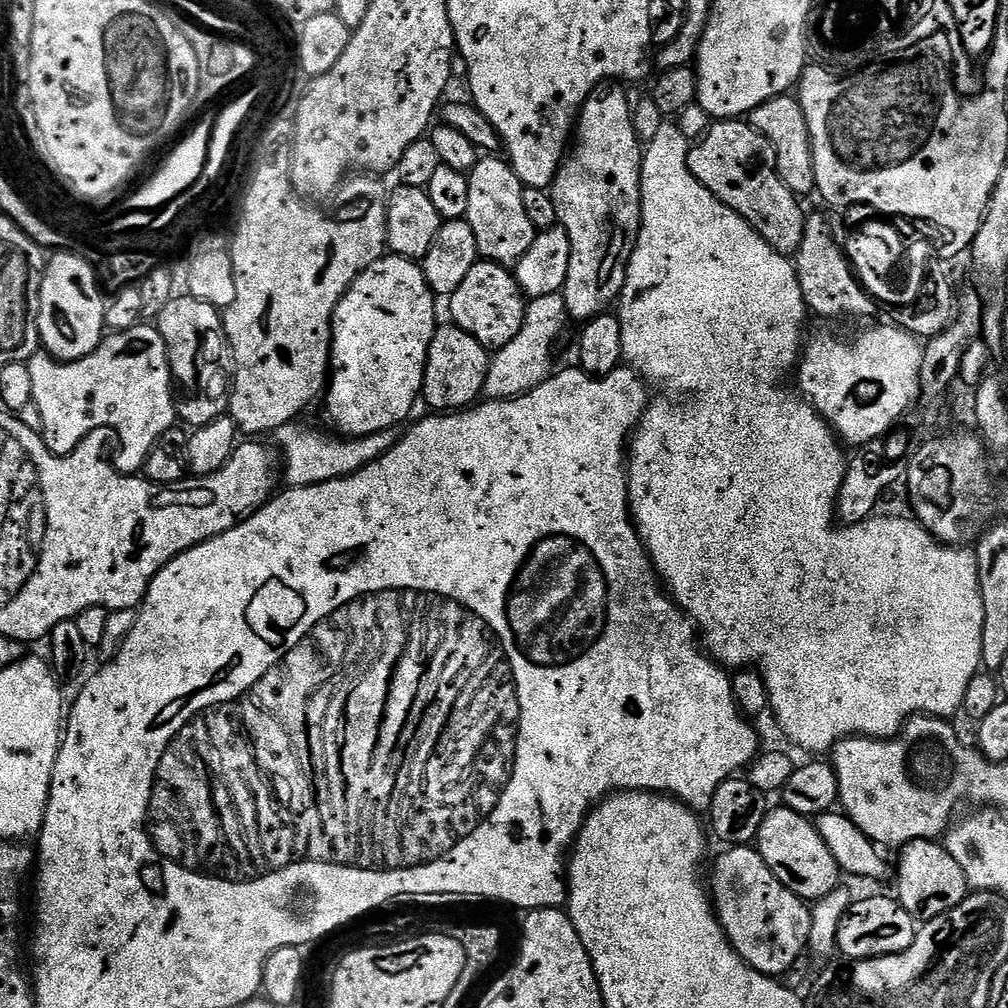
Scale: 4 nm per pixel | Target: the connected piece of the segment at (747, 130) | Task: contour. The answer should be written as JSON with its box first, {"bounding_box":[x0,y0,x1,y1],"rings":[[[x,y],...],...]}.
{"bounding_box":[688,118,806,258],"rings":[[[740,118],[731,120],[716,120],[713,128],[704,136],[700,145],[693,147],[688,153],[688,168],[702,182],[702,186],[710,189],[719,200],[730,210],[737,212],[750,226],[764,239],[778,254],[789,258],[795,257],[796,251],[802,246],[802,234],[804,233],[804,222],[806,211],[801,201],[782,182],[782,178],[776,169],[774,150],[768,139],[763,136],[757,128]]]}

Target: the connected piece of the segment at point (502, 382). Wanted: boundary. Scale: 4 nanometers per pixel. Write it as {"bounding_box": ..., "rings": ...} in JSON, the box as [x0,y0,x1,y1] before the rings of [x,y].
{"bounding_box":[483,294,569,400],"rings":[[[546,294],[546,298],[528,300],[522,330],[518,330],[518,334],[514,334],[514,338],[506,342],[506,346],[495,349],[488,361],[483,395],[488,400],[513,400],[516,396],[523,396],[525,392],[534,390],[553,375],[552,355],[555,354],[556,343],[564,332],[564,323],[569,323],[569,320],[563,295]]]}

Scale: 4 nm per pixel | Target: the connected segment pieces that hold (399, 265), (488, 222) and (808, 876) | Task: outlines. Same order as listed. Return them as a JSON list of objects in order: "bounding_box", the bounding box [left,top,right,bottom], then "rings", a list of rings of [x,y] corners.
[{"bounding_box":[326,254,438,437],"rings":[[[385,254],[380,257],[378,262],[371,264],[366,271],[361,272],[360,277],[348,287],[348,292],[340,299],[338,306],[332,315],[332,350],[330,353],[330,383],[326,388],[326,400],[328,396],[328,416],[336,423],[335,431],[343,434],[345,437],[369,436],[378,430],[386,430],[403,425],[403,420],[412,412],[416,400],[421,399],[422,389],[424,387],[424,371],[428,361],[428,351],[430,342],[434,338],[438,327],[436,321],[436,303],[437,297],[434,295],[431,286],[426,282],[424,269],[417,261],[408,260],[404,256],[395,254]]]},{"bounding_box":[466,154,538,266],"rings":[[[488,154],[477,159],[468,173],[470,182],[470,206],[466,217],[470,230],[474,230],[474,239],[485,261],[505,266],[515,266],[530,250],[538,229],[526,218],[522,203],[524,183],[514,174],[507,159],[496,154]]]},{"bounding_box":[754,806,841,902],"rings":[[[777,806],[768,811],[756,835],[754,847],[766,866],[770,866],[774,878],[778,878],[782,886],[786,886],[805,902],[822,899],[841,883],[840,867],[836,865],[834,854],[830,854],[815,823],[794,810]]]}]

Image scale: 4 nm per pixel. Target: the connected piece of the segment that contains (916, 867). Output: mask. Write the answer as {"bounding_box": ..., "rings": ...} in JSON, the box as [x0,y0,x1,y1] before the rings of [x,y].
{"bounding_box":[894,840,970,922],"rings":[[[915,840],[913,844],[903,845],[899,849],[900,865],[895,865],[894,880],[896,876],[896,892],[900,905],[912,915],[913,920],[917,922],[927,922],[954,910],[954,906],[962,903],[970,894],[966,874],[962,874],[962,866],[950,858],[950,854],[944,848],[943,843],[935,840]]]}

